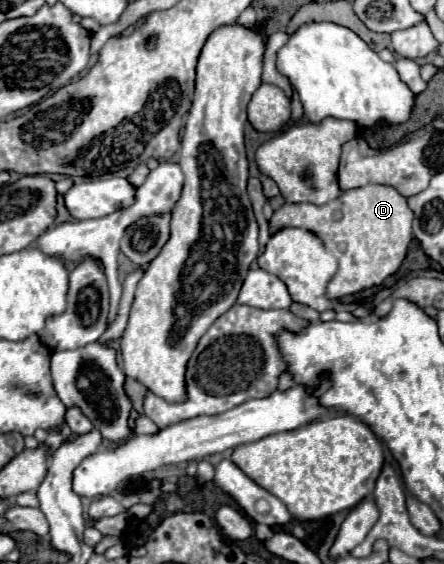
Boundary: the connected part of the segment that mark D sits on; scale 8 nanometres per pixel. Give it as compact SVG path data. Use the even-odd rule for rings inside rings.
M367 184L341 192L337 200L331 200L323 206L315 204L283 204L275 210L269 220L269 230L275 232L283 226L303 226L315 232L327 248L331 248L339 260L339 270L327 286L327 298L337 300L347 294L361 292L371 286L379 286L387 276L399 270L405 260L409 242L413 240L411 232L413 212L407 206L407 198L401 196L395 188L383 184ZM341 212L337 220L335 214Z

